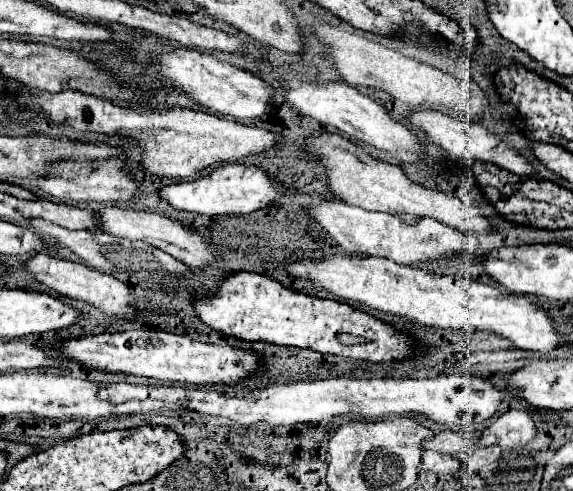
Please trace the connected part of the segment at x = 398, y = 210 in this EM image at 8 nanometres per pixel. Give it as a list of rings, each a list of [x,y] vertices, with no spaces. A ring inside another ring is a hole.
[[[317,133],[315,137],[305,139],[305,143],[313,155],[321,157],[321,163],[325,165],[325,171],[329,175],[329,187],[349,205],[361,207],[365,211],[385,211],[385,213],[401,217],[409,225],[417,223],[421,217],[433,217],[461,231],[463,235],[477,235],[477,231],[487,235],[495,231],[495,225],[489,221],[489,217],[499,215],[499,213],[489,203],[473,207],[473,205],[461,203],[457,197],[447,195],[439,189],[421,187],[409,181],[401,167],[367,155],[359,145],[353,145],[351,141],[339,135]]]

